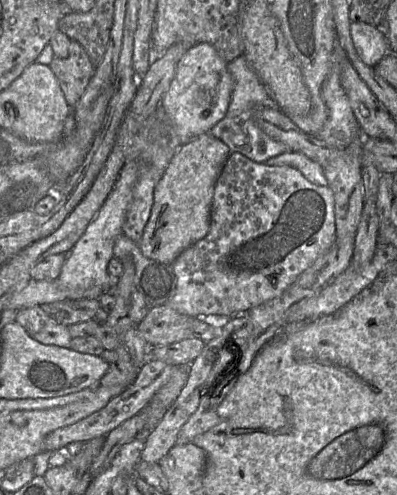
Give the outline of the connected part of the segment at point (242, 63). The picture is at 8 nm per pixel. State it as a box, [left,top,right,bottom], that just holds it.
[209,57,291,163]

